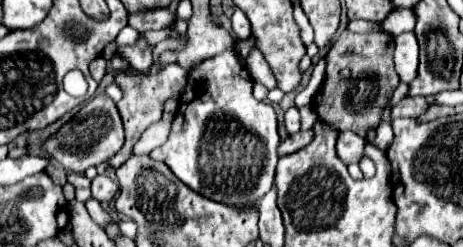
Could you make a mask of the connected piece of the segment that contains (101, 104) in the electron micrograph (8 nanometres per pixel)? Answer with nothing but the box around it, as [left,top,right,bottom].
[42,94,124,172]

